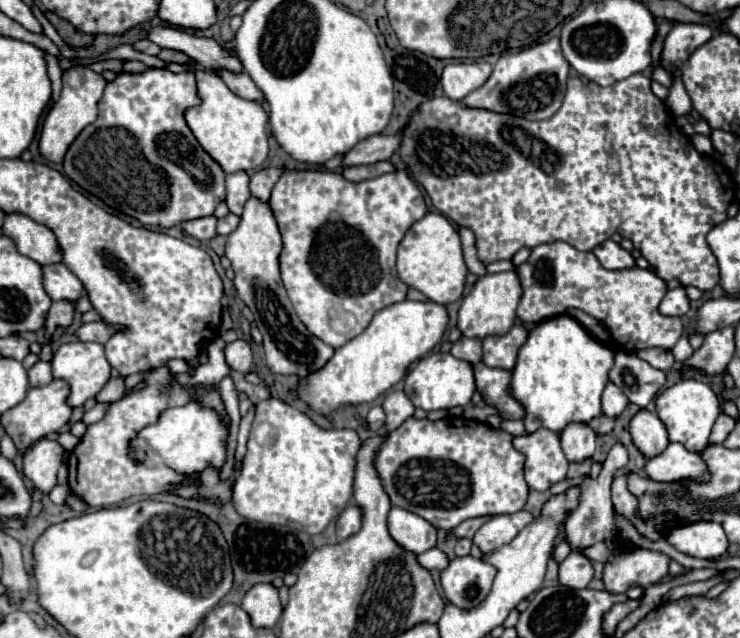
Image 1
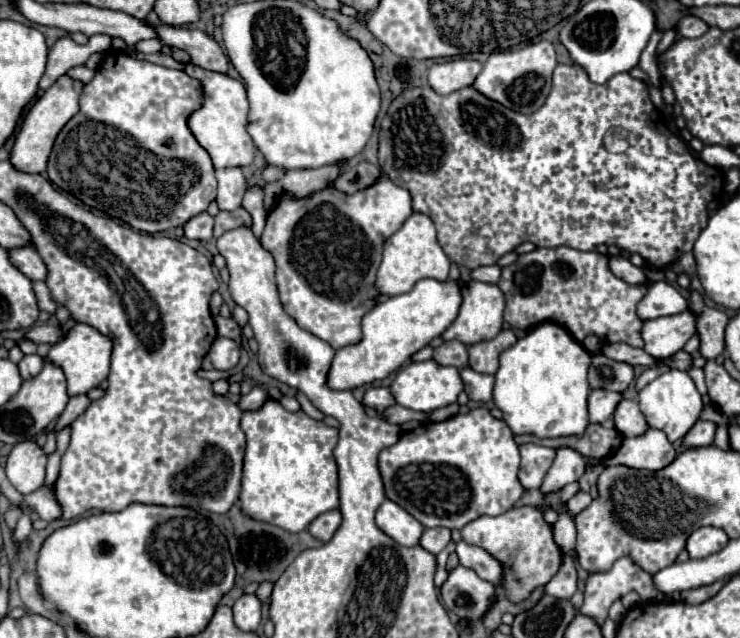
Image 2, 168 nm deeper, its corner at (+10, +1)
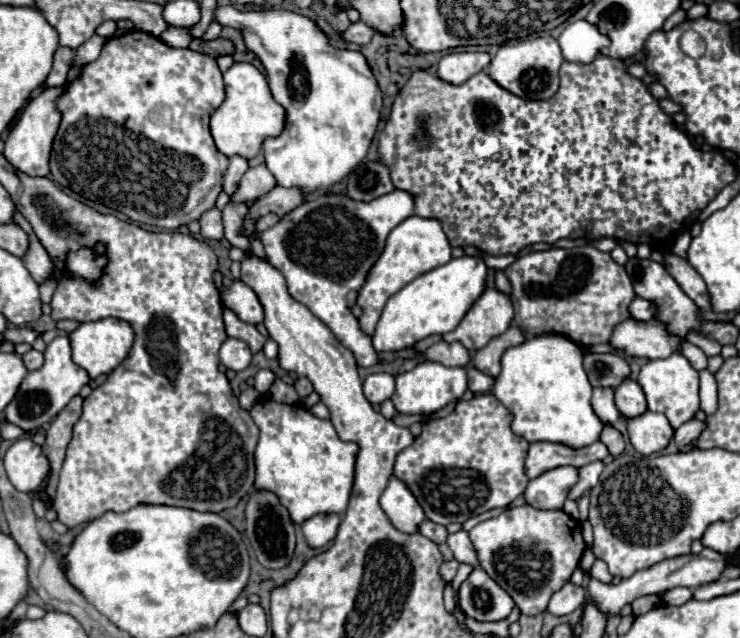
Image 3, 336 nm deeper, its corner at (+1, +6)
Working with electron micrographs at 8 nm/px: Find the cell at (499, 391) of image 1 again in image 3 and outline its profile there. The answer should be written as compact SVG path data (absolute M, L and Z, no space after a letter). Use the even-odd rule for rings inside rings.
M468 366L466 372L468 372L468 388L474 394L484 394L484 392L490 392L492 390L492 386L494 386L494 378L492 376L480 372L474 366Z

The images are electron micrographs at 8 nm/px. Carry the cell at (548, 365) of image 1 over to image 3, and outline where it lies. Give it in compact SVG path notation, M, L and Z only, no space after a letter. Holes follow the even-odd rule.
M540 334L502 356L502 372L492 394L514 414L512 430L528 442L560 442L582 448L598 440L604 424L592 410L592 384L584 370L584 350L562 334Z

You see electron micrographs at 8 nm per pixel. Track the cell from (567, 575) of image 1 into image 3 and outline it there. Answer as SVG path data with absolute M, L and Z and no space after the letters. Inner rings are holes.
M566 582L558 592L552 594L548 612L552 612L554 616L564 616L564 614L570 614L572 610L576 610L578 606L582 606L584 602L586 602L584 588L572 584L572 582Z

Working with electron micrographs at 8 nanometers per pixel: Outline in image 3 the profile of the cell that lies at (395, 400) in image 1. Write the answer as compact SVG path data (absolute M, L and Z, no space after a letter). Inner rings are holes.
M380 372L364 380L364 396L370 400L370 404L382 404L384 400L390 400L392 394L394 394L394 376Z

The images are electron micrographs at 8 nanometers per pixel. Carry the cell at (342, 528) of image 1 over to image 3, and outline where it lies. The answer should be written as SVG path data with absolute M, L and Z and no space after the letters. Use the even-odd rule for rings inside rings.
M318 514L302 524L302 532L312 548L320 548L336 536L338 526L340 526L338 514Z

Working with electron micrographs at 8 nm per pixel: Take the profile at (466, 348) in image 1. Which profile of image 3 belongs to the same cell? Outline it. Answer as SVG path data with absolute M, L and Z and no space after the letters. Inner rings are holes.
M438 342L426 350L428 360L440 362L444 366L468 366L470 364L470 352L460 342Z

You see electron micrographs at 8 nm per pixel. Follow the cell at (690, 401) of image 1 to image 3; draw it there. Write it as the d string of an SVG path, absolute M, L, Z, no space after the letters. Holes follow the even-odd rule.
M674 352L670 358L664 360L650 360L642 366L638 384L642 386L646 400L648 400L648 410L650 412L660 412L668 418L670 426L676 430L684 422L692 420L696 412L700 410L700 378L698 370L692 368L692 364L680 354Z

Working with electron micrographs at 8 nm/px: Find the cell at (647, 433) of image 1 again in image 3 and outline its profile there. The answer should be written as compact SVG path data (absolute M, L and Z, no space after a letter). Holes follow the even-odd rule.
M624 380L618 388L616 388L616 408L626 416L626 418L636 418L642 416L648 406L646 406L646 398L642 388L638 386L638 382L634 380Z

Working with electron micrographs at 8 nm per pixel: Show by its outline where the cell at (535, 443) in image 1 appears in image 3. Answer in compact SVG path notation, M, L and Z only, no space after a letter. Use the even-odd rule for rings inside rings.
M534 442L530 444L528 458L526 458L526 476L536 478L552 468L558 466L586 466L590 462L600 460L606 456L606 446L600 442L594 442L586 448L570 448L564 444L554 444L554 442Z

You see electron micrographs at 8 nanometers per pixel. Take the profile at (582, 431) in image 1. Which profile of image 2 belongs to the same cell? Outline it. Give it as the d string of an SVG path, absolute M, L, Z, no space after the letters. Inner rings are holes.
M557 449L557 459L553 461L551 469L545 475L545 481L541 483L539 491L541 495L549 495L555 491L561 491L565 485L577 481L585 471L585 459L573 451L573 449Z

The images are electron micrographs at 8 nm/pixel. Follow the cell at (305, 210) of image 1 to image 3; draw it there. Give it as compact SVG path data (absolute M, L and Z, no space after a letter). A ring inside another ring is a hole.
M394 190L370 202L354 200L348 194L326 192L300 204L282 216L278 224L260 234L266 248L266 258L284 274L290 296L304 304L348 350L352 350L358 366L392 362L394 358L412 358L412 350L378 354L372 348L372 338L360 328L358 318L350 310L356 304L368 272L380 258L388 234L412 214L414 198L406 190Z

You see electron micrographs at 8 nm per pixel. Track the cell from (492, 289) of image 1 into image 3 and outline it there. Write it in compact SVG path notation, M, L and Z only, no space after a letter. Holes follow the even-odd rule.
M486 288L482 296L470 306L456 330L444 334L446 342L462 342L470 352L486 346L492 338L506 332L514 318L510 298L496 290Z

